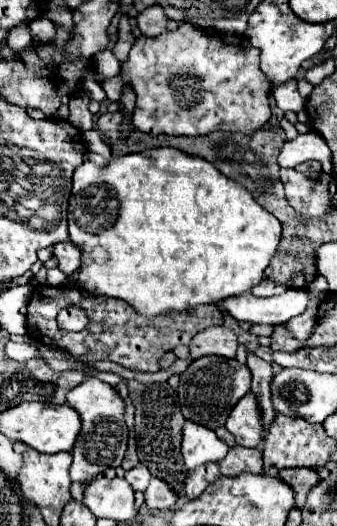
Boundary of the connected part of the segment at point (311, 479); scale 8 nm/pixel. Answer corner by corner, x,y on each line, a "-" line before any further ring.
296,468
296,470
282,470
278,476
294,488
294,492
296,492
296,506
298,508
302,508
306,504
306,498
310,494
310,490
320,482
320,476
318,476
316,470
300,470
300,468

